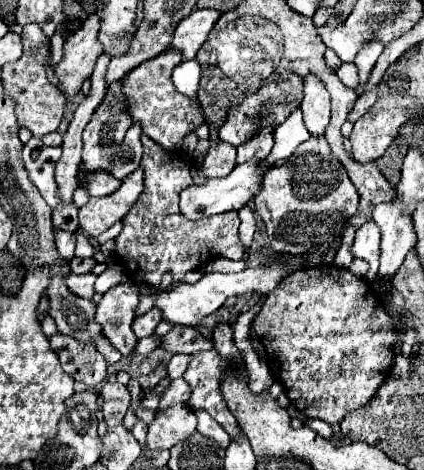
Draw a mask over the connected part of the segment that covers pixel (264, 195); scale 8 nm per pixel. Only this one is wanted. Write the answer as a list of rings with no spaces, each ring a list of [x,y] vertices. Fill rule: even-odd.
[[[325,137],[307,139],[289,159],[293,161],[287,161],[281,167],[271,167],[265,173],[261,191],[253,197],[253,203],[267,227],[271,249],[277,253],[303,255],[309,253],[311,247],[317,249],[331,243],[331,239],[343,231],[349,219],[357,213],[359,193],[347,177],[343,165],[337,161],[337,157],[333,157]]]

